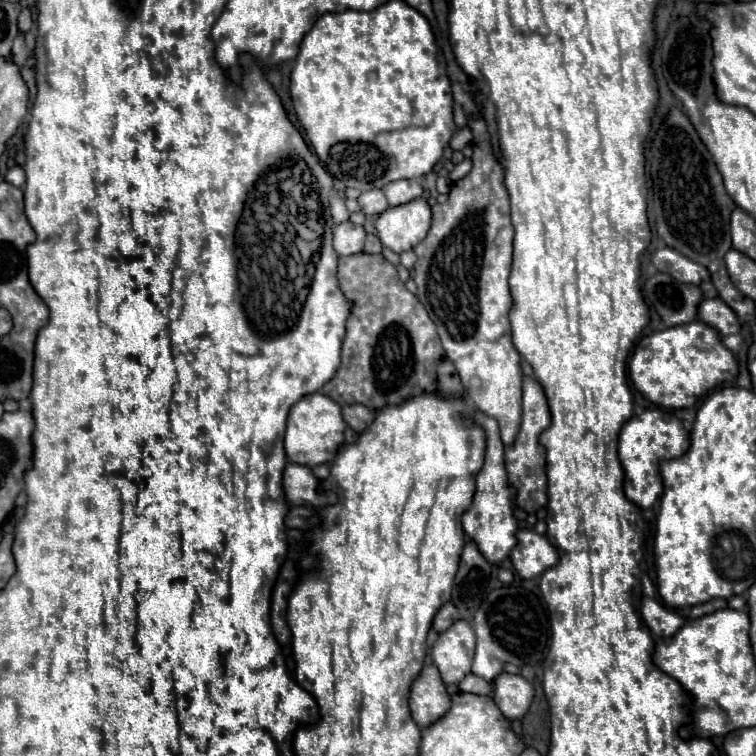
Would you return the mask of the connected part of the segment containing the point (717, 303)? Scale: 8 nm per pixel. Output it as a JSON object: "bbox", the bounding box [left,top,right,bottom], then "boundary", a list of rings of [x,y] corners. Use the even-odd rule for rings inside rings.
{"bbox":[698,298,742,336],"boundary":[[[706,298],[700,304],[698,318],[710,326],[714,326],[722,336],[736,334],[742,328],[742,322],[738,320],[736,312],[720,298]]]}

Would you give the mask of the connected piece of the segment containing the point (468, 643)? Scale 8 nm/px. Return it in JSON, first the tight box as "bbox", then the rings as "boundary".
{"bbox":[430,620,476,684],"boundary":[[[468,620],[454,622],[434,642],[430,656],[440,670],[446,684],[458,684],[472,670],[472,658],[476,650],[476,634]]]}

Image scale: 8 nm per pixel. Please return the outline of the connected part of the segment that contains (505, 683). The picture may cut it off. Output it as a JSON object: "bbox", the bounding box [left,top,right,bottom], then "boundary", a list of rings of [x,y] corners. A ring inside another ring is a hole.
{"bbox":[494,672,534,720],"boundary":[[[502,672],[496,676],[496,694],[494,702],[502,710],[502,714],[510,720],[522,718],[534,700],[534,686],[520,674]]]}

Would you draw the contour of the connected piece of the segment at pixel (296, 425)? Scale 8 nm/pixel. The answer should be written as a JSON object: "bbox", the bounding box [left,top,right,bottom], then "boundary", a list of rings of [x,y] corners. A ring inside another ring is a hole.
{"bbox":[284,394,346,466],"boundary":[[[308,394],[300,402],[296,402],[290,408],[288,416],[288,426],[286,426],[286,438],[284,438],[284,448],[288,454],[290,462],[304,464],[304,466],[320,466],[328,464],[336,458],[338,450],[344,446],[344,430],[346,422],[342,416],[342,406],[336,404],[332,398],[326,394]]]}

